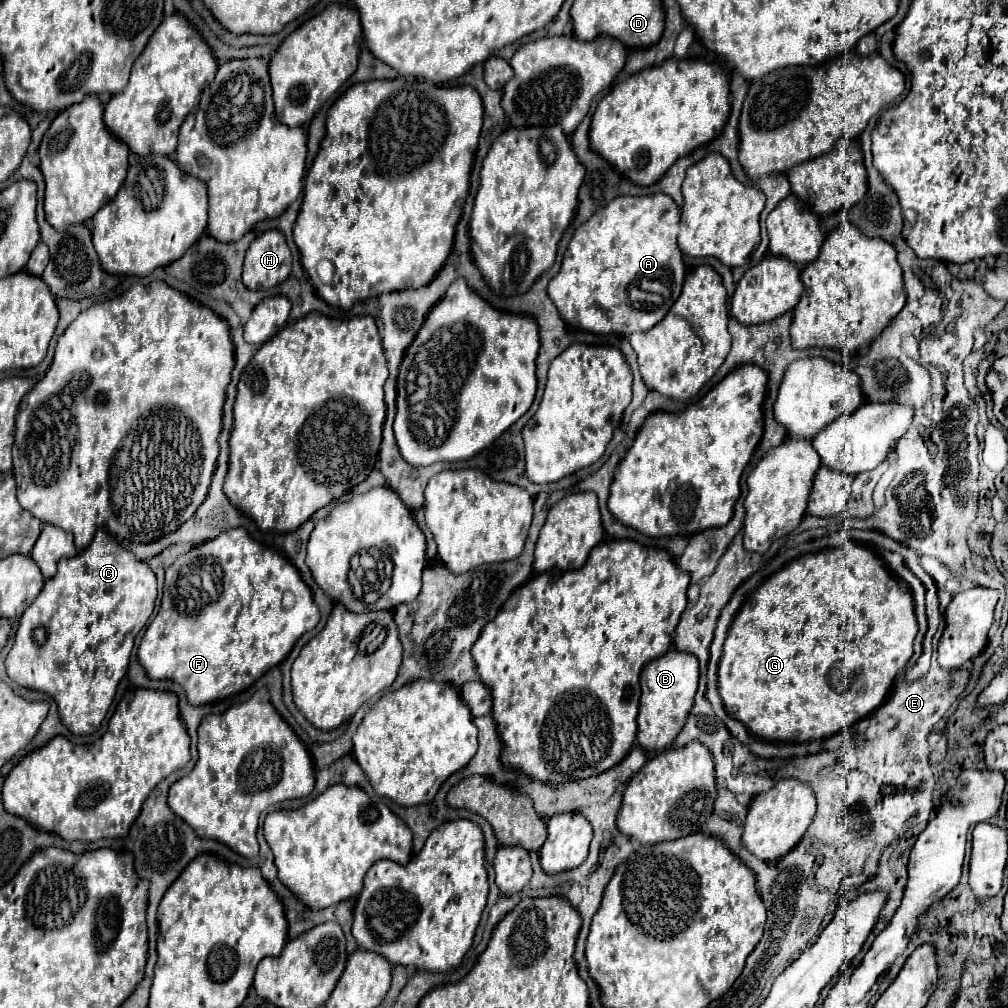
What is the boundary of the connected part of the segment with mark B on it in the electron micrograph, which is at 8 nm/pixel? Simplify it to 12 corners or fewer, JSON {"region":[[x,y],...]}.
{"region":[[670,649],[640,677],[638,745],[672,747],[694,705],[698,659]]}

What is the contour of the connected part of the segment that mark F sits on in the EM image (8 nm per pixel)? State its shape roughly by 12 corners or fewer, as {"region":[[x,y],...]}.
{"region":[[230,529],[168,569],[138,661],[190,705],[248,689],[320,611]]}

